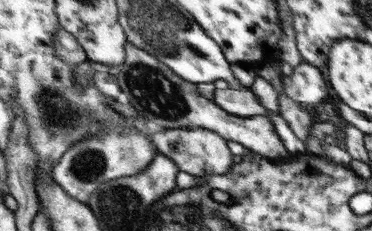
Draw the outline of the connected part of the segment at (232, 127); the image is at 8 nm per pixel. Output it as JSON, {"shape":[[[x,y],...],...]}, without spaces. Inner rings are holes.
{"shape":[[[131,42],[126,44],[126,49],[128,50],[128,59],[125,60],[125,65],[118,66],[116,80],[121,89],[124,89],[129,95],[131,105],[147,121],[153,121],[159,127],[165,127],[165,130],[180,128],[209,130],[227,141],[237,141],[250,151],[275,161],[283,161],[291,156],[279,139],[269,116],[240,117],[229,114],[213,100],[201,97],[196,84],[181,79],[162,61],[135,47]]]}

